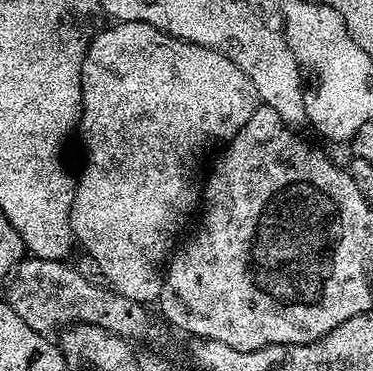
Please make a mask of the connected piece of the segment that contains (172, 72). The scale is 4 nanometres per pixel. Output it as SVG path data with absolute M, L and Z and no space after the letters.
M120 21L111 23L108 29L103 29L91 41L83 61L79 65L79 95L81 108L77 116L77 137L83 144L83 166L73 181L71 195L71 232L74 240L83 244L83 249L95 260L97 268L103 272L102 280L115 292L125 295L125 299L133 299L140 303L154 302L158 298L163 286L165 262L172 248L171 240L179 233L179 228L187 221L191 208L196 208L201 197L200 182L195 182L195 173L191 170L191 149L187 146L187 140L203 141L207 133L234 134L236 128L243 124L245 117L243 109L238 101L255 97L255 88L249 83L249 79L225 54L217 49L208 49L206 45L185 43L184 38L174 36L162 29L153 29L144 21Z

